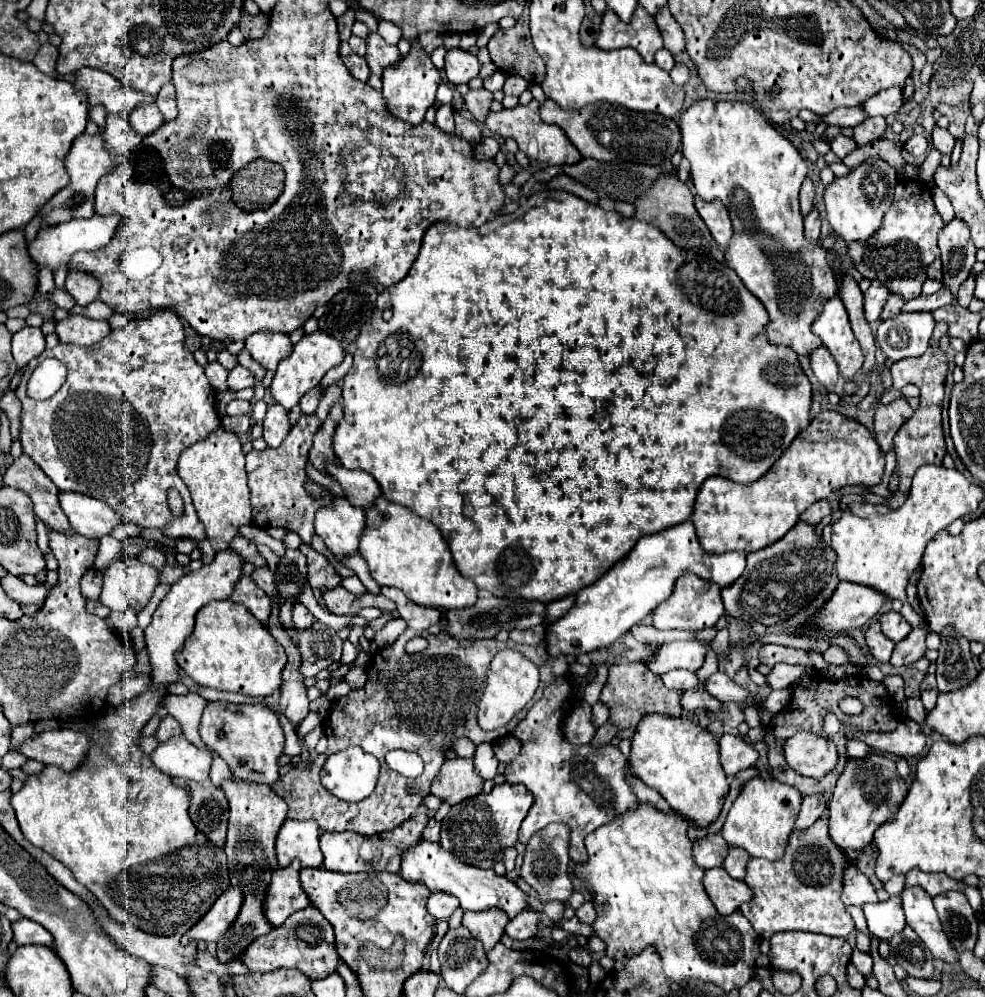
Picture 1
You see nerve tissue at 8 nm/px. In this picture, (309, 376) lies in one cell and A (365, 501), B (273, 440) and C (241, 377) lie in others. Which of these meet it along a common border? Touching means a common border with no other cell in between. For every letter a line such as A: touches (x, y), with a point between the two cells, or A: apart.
A: apart
B: touches (282, 406)
C: apart

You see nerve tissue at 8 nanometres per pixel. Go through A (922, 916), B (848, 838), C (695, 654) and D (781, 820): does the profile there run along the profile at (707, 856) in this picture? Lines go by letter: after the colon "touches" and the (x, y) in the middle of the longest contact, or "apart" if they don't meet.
A: apart
B: apart
C: apart
D: touches (724, 839)

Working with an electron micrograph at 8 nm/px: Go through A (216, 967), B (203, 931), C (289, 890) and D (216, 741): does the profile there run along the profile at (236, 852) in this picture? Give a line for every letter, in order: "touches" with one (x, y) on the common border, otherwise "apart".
A: touches (218, 959)
B: touches (238, 910)
C: touches (265, 897)
D: touches (252, 781)

